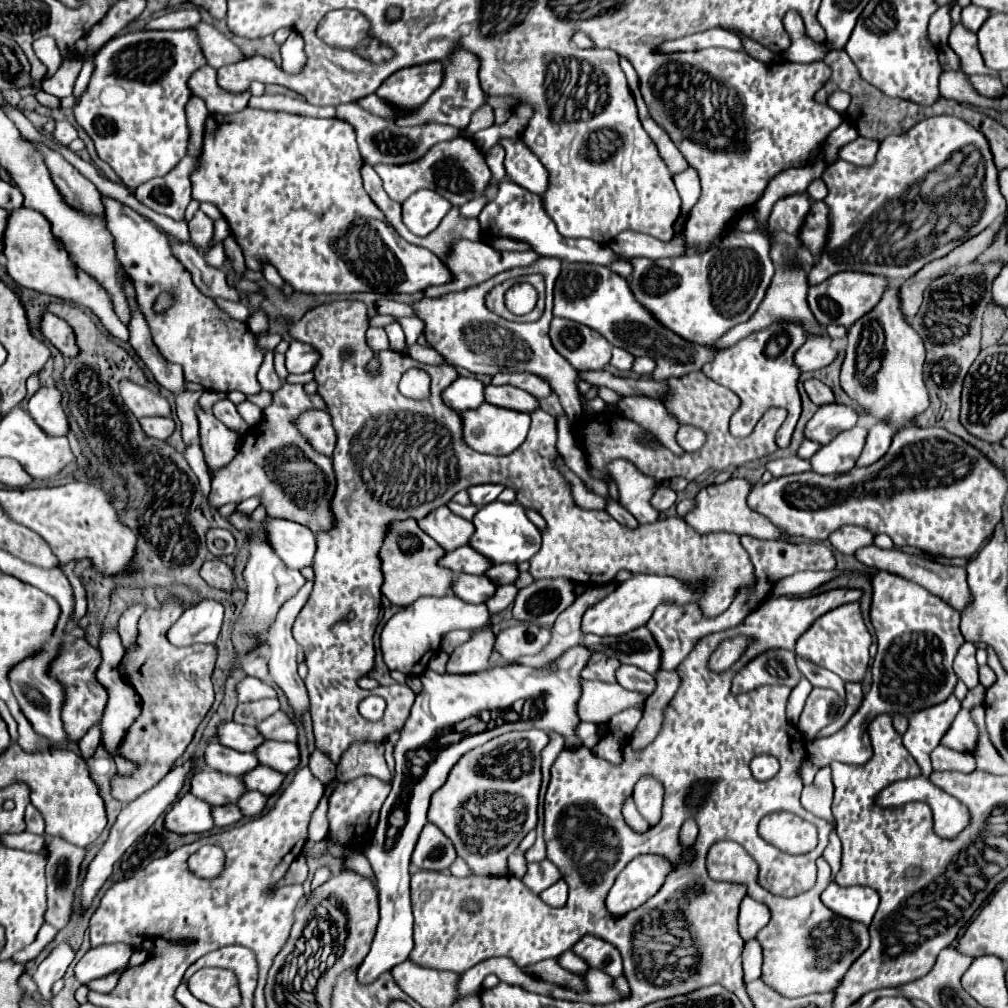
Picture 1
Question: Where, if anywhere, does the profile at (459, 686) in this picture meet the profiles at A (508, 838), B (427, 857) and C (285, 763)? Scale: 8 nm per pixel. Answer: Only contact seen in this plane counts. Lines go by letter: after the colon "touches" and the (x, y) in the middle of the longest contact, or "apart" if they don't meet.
A: touches (473, 749)
B: touches (418, 836)
C: apart

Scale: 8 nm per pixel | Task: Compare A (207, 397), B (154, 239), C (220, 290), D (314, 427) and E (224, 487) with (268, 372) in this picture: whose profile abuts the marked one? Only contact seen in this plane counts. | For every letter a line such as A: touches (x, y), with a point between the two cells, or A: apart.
A: apart
B: touches (258, 370)
C: apart
D: apart
E: touches (278, 389)

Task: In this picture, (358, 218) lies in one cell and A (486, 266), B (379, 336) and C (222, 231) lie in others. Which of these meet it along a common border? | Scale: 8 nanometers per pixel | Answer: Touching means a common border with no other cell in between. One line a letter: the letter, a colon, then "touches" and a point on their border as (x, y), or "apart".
A: touches (442, 284)
B: apart
C: touches (228, 224)

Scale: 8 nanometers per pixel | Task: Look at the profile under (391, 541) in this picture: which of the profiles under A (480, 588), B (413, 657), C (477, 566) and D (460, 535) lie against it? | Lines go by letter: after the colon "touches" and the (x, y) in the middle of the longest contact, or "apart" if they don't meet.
A: touches (452, 584)
B: touches (426, 595)
C: touches (445, 567)
D: touches (430, 536)

